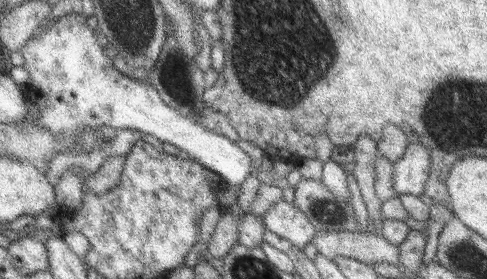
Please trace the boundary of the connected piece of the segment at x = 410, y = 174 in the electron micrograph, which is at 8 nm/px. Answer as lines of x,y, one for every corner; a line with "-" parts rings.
414,143
406,145
402,157
392,162
390,185
394,197
402,195
419,197
428,178
428,166
430,166
430,153
426,147

